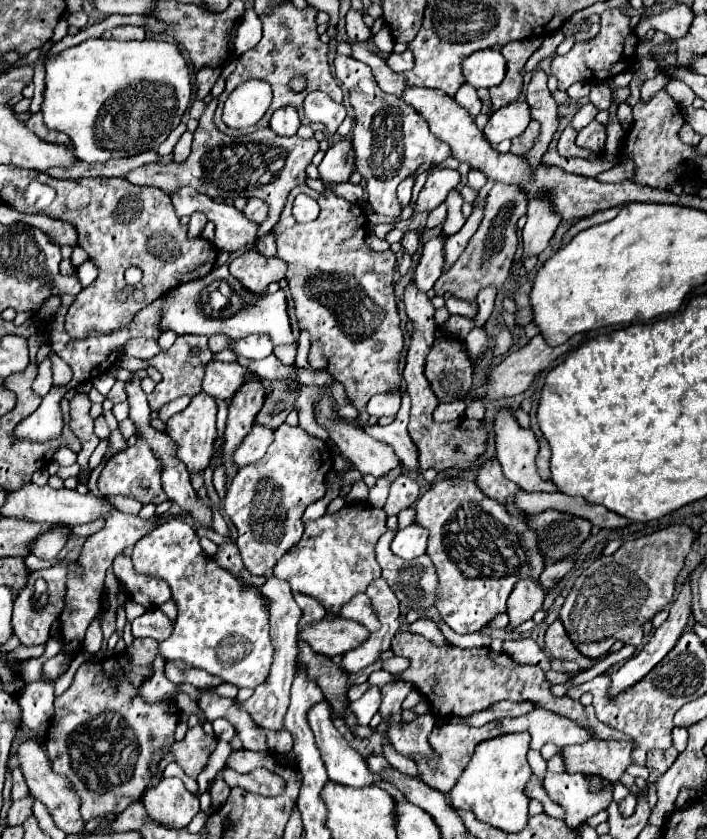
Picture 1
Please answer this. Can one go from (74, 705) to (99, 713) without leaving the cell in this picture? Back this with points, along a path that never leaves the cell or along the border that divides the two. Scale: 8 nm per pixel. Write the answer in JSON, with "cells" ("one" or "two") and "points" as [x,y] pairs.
{"cells":"one","points":[[86,707]]}

